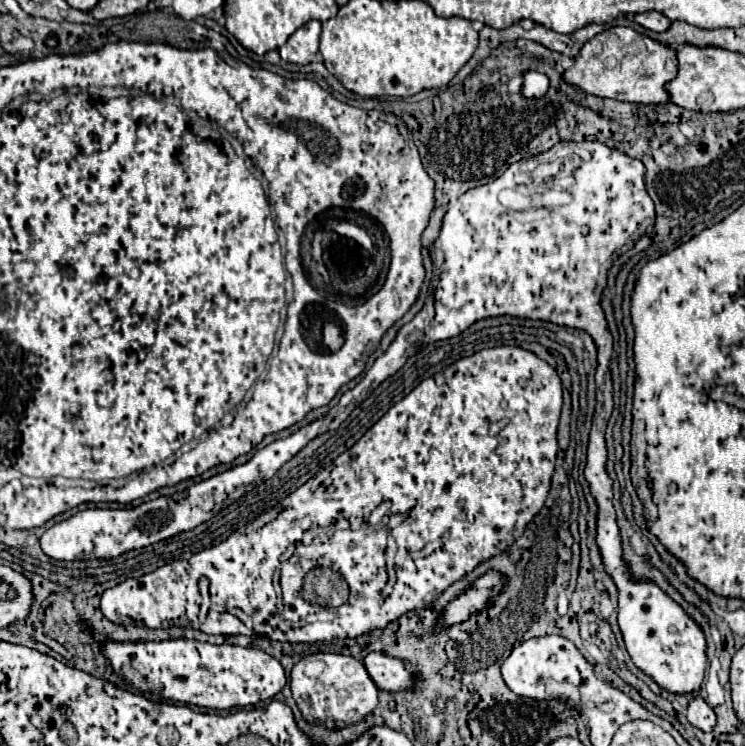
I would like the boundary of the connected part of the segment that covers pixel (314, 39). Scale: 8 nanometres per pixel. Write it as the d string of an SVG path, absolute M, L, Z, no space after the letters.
M310 20L304 26L300 26L280 48L280 56L286 62L292 64L310 64L316 60L320 44L320 22Z

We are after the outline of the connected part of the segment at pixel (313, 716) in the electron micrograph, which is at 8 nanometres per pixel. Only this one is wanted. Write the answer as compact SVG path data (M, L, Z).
M310 654L294 664L290 672L292 696L306 722L320 722L326 728L344 728L362 722L378 704L378 688L362 662L342 654Z

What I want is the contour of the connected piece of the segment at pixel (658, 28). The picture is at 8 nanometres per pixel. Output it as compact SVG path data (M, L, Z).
M644 12L644 14L636 14L634 20L636 20L638 24L642 24L644 28L654 30L654 32L666 32L666 30L670 28L670 24L672 24L672 22L670 22L664 14L660 14L660 12Z

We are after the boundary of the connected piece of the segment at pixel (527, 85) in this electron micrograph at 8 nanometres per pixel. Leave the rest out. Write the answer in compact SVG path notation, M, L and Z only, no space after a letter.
M524 72L524 86L522 94L526 98L540 98L548 90L548 78L540 72Z

